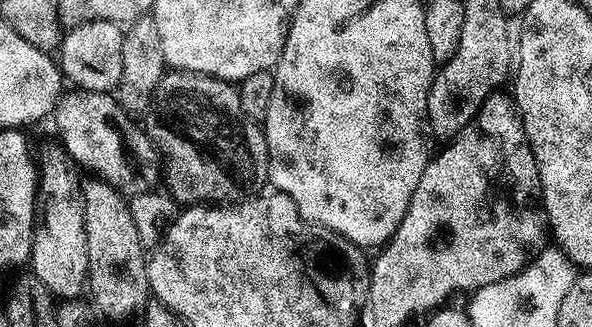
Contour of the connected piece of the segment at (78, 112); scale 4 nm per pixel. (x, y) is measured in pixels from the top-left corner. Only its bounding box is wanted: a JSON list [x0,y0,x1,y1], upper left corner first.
[53,90,161,198]

